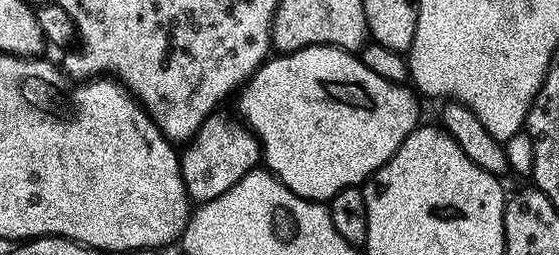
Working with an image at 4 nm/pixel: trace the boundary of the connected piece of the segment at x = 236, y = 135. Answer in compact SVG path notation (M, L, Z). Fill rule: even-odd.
M211 114L183 147L187 148L181 149L180 152L182 181L186 187L186 194L198 206L220 198L220 194L232 190L232 186L236 186L236 182L240 182L244 174L259 167L262 160L258 137L249 127L241 123L229 124L224 117L218 115Z

